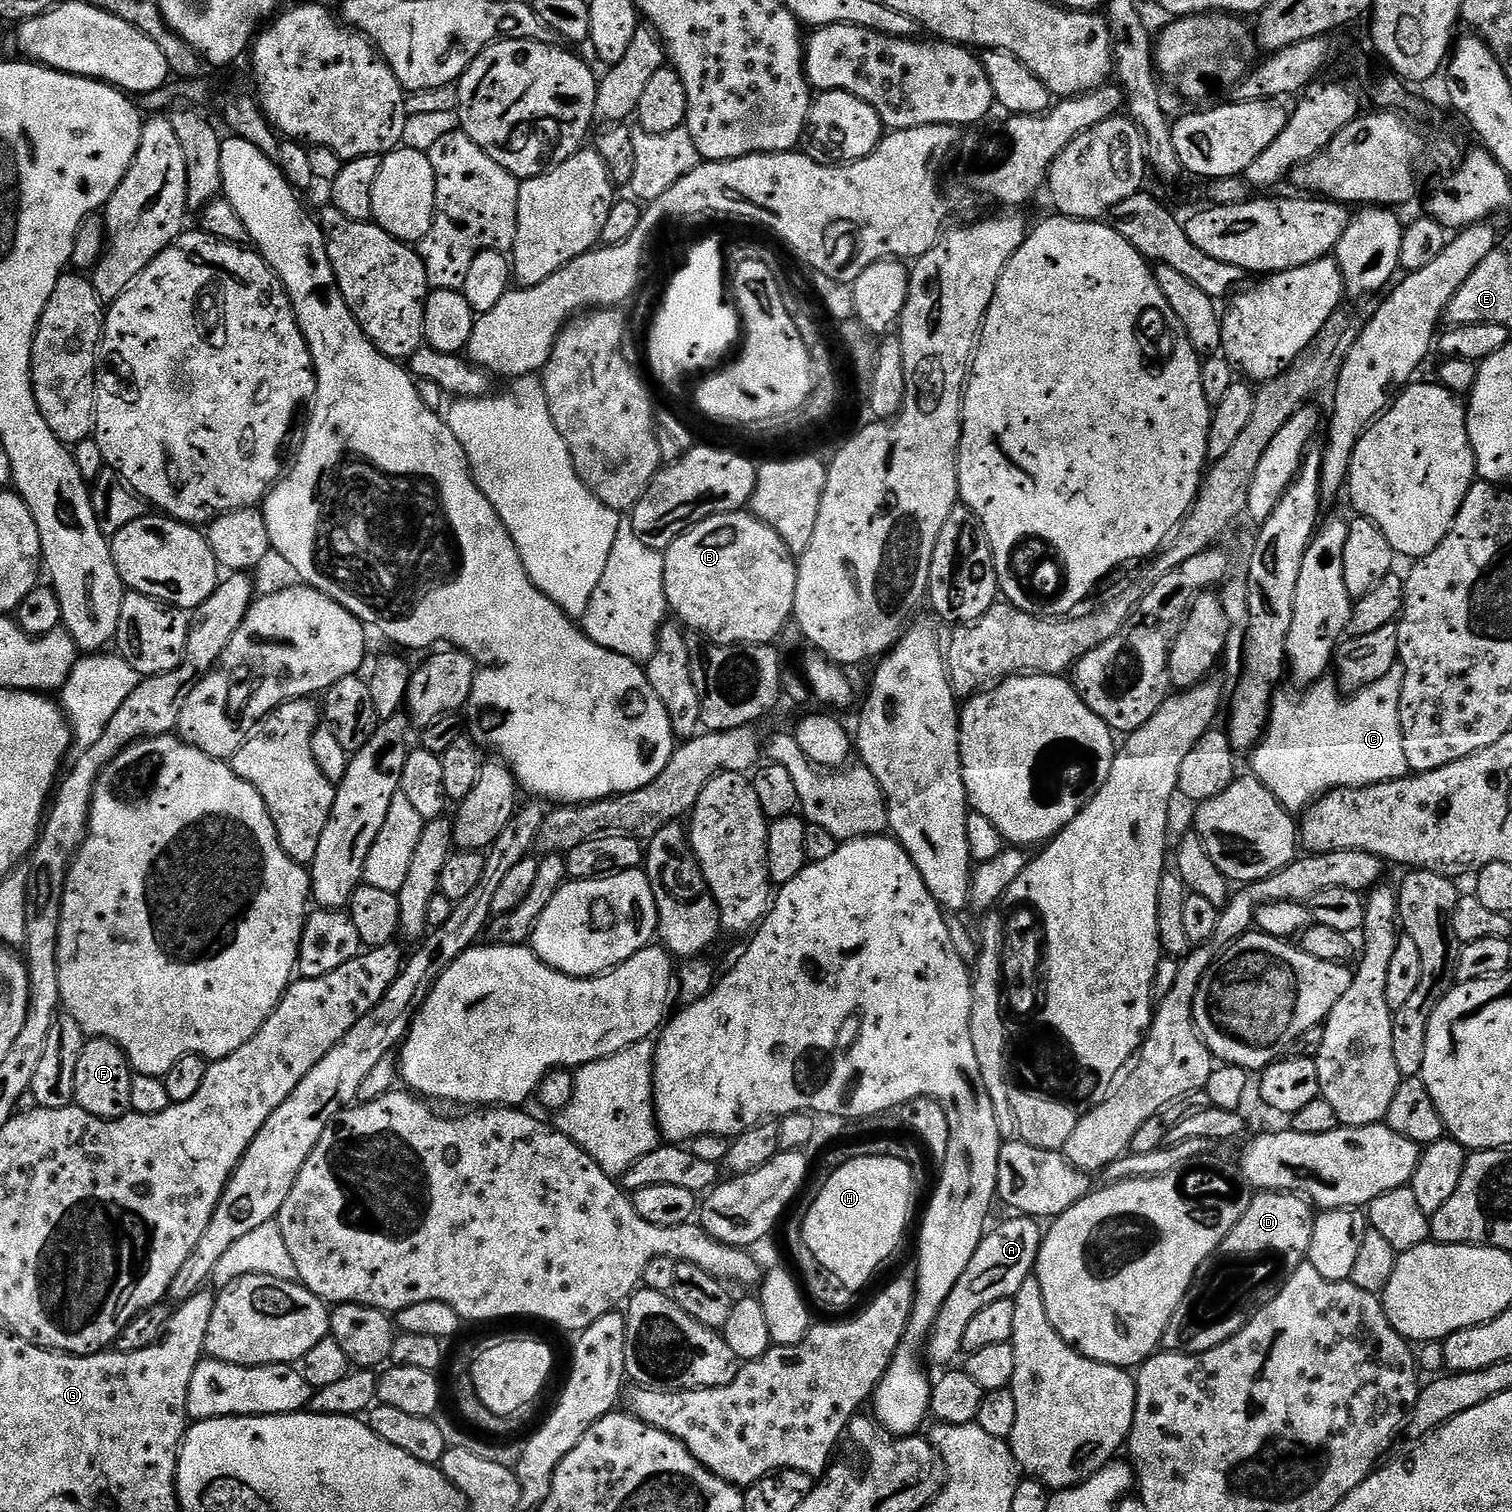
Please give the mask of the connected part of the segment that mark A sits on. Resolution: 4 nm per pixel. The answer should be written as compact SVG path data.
M1016 1214L1011 1218L1013 1220L1002 1221L996 1229L993 1227L985 1231L978 1250L974 1250L974 1258L970 1258L970 1266L966 1266L962 1278L958 1278L954 1290L950 1290L950 1298L942 1302L938 1318L926 1341L926 1356L929 1361L932 1359L936 1364L948 1364L955 1356L959 1357L962 1334L966 1334L970 1318L974 1318L978 1310L990 1306L990 1302L1015 1298L1022 1282L1033 1275L1040 1253L1042 1228L1030 1216Z

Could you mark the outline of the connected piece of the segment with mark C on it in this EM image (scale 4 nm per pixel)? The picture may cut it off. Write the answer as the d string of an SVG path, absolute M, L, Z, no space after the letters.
M1389 674L1361 692L1345 698L1335 679L1321 678L1315 684L1305 687L1300 701L1284 696L1272 705L1272 717L1268 719L1268 730L1259 746L1252 749L1251 775L1278 798L1283 808L1293 814L1300 814L1316 803L1321 796L1335 788L1365 788L1387 780L1400 780L1409 775L1406 750L1402 750L1400 729L1400 676Z

